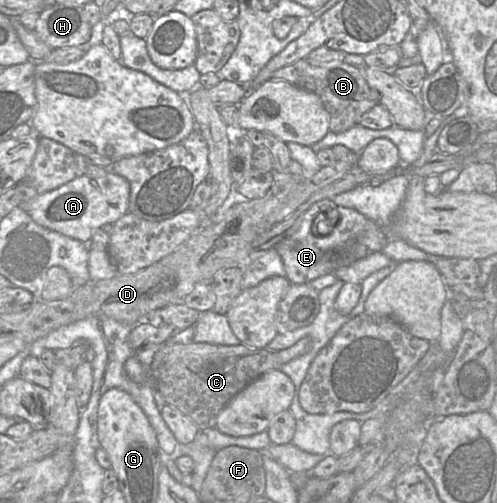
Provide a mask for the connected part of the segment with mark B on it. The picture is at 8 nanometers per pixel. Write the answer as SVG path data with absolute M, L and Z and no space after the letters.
M304 58L279 68L272 74L271 79L288 81L319 96L329 114L329 131L334 133L344 132L358 124L359 118L365 112L380 103L380 94L369 86L364 77L363 68L344 61L333 61L323 66L313 66Z

